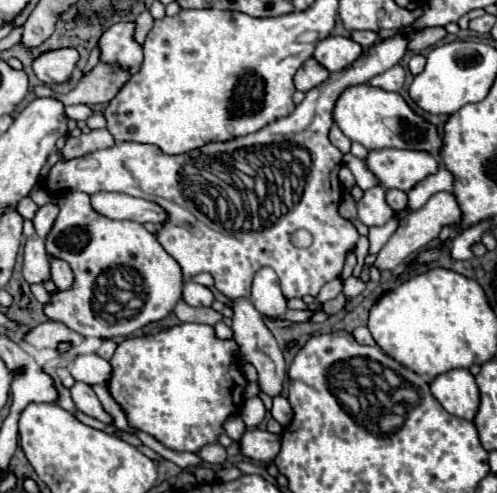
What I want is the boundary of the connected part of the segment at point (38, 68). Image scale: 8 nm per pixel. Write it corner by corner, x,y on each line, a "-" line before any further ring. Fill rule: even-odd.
56,49
56,51
42,53
34,61
32,67
34,67
36,77
46,85
68,83
72,79
72,71
74,71
78,59
80,59
80,55
76,49

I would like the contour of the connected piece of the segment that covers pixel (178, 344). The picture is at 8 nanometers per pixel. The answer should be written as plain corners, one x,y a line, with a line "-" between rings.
182,323
168,331
160,331
152,337
134,337
118,345
112,363
112,379
108,383
110,395
126,411
130,425
154,435
160,443
176,451
196,453
202,445
216,443
224,431
222,423
228,415
238,413
242,405
242,393
246,379
236,365
236,343
216,339
210,325

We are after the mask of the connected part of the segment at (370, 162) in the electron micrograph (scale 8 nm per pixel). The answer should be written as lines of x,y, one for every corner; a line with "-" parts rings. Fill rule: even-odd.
404,149
370,151
366,157
366,167
378,179
380,187
400,189
404,193
412,191
414,185
440,169
434,155

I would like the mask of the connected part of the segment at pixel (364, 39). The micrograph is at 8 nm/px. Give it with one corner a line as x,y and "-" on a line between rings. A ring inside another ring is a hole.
352,31
350,39
360,43
366,49
366,47
370,47
370,45
374,45
378,41
378,35
374,31

